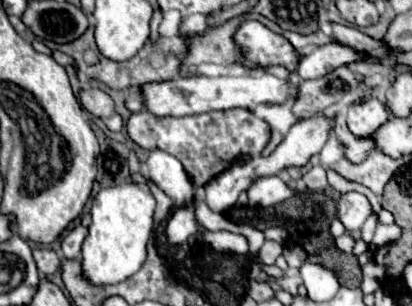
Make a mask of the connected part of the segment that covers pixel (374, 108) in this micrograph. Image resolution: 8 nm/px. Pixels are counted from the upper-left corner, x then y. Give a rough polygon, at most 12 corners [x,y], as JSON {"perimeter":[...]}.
{"perimeter":[[376,98],[348,108],[348,128],[370,138],[388,120]]}

